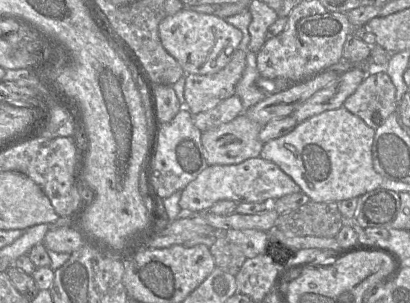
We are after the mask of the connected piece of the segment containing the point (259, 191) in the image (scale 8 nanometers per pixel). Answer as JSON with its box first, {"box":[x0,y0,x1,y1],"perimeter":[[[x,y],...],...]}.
{"box":[181,156,302,212],"perimeter":[[[260,156],[249,158],[239,164],[209,165],[181,192],[181,209],[193,212],[209,212],[220,200],[265,203],[266,209],[273,209],[273,201],[285,195],[302,192],[299,185],[275,163]]]}

